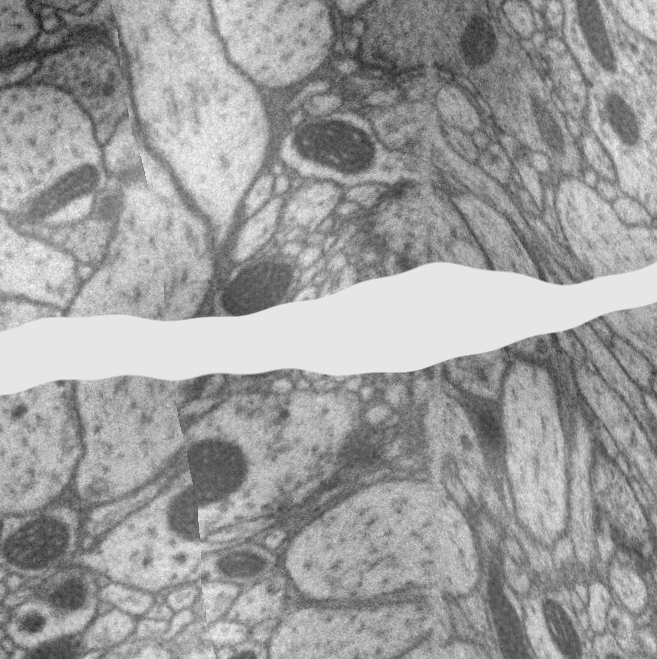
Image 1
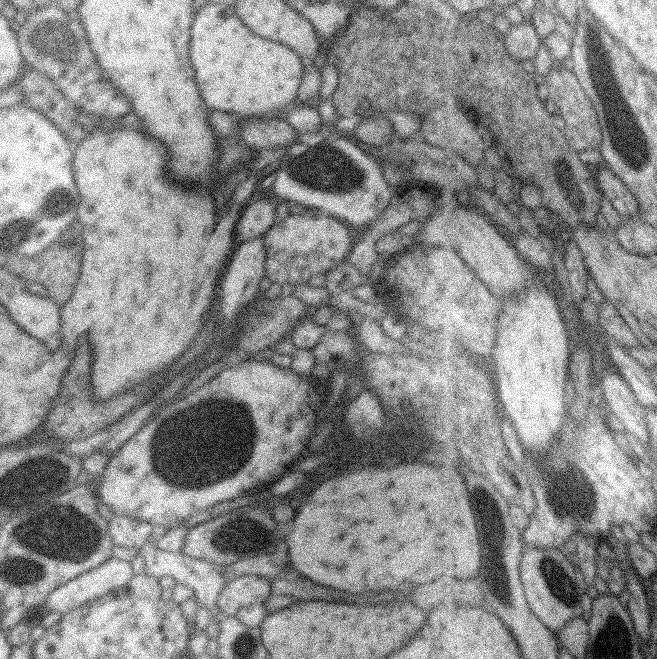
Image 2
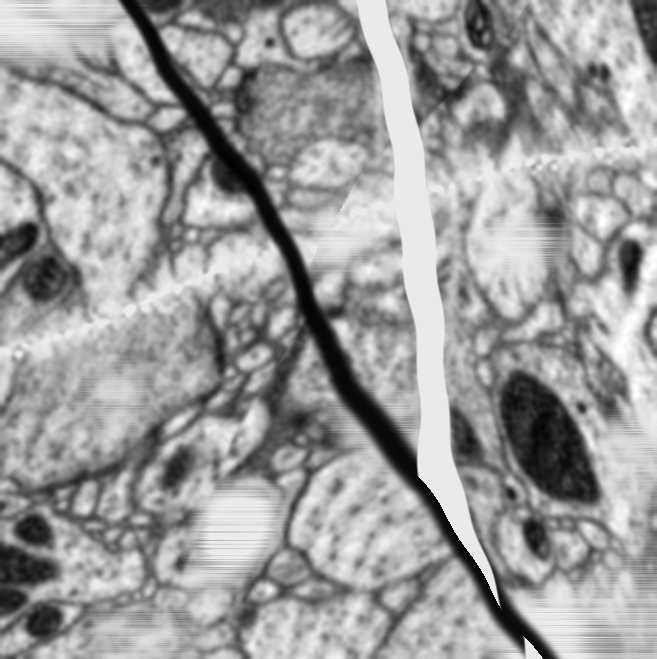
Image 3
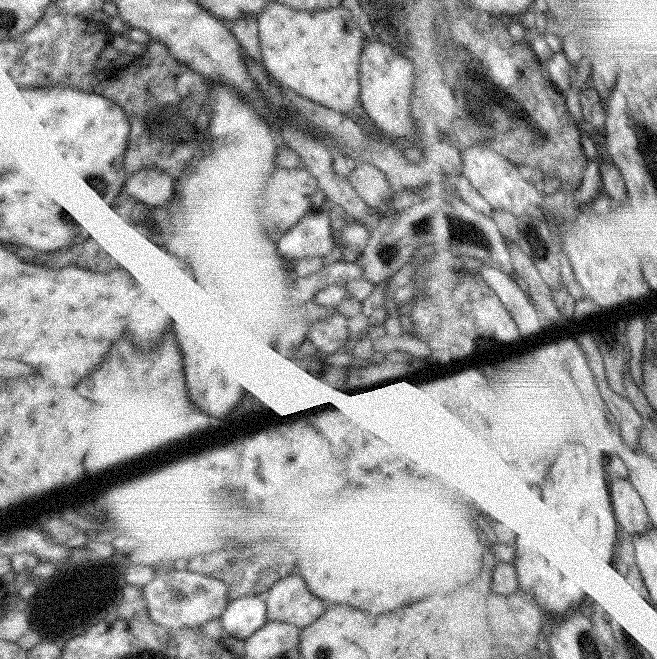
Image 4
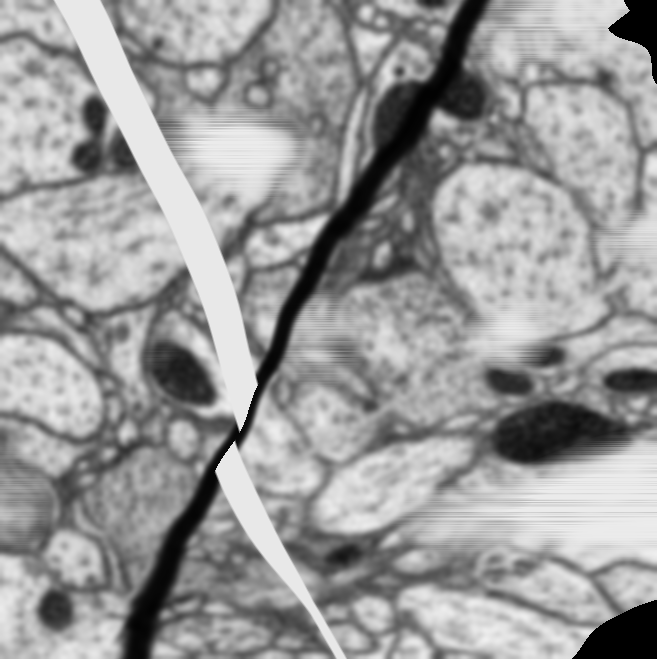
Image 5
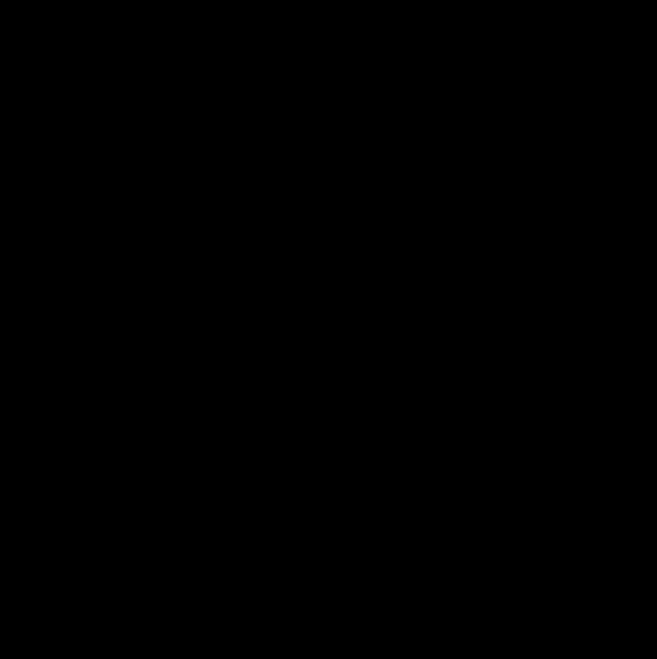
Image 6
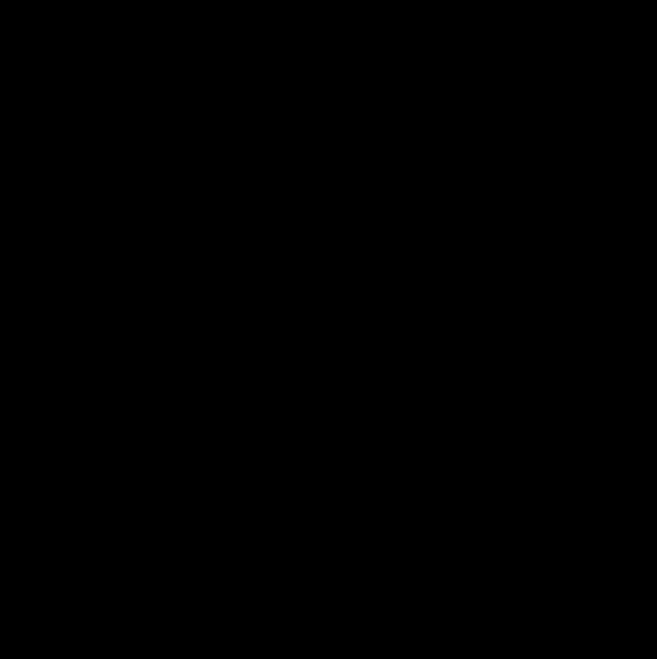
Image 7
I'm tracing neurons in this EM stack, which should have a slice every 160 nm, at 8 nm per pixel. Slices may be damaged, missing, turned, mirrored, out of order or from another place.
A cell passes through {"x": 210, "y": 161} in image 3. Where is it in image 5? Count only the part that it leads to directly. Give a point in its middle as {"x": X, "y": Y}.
{"x": 184, "y": 369}

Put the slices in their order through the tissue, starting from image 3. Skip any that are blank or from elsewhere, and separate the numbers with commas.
3, 5, 2, 1, 4

